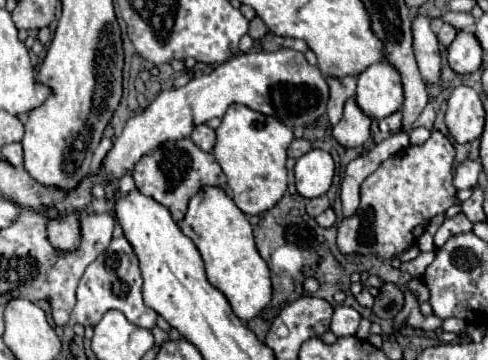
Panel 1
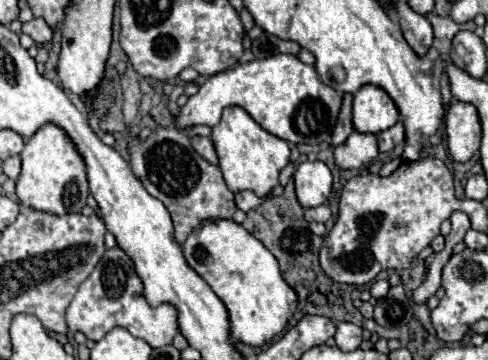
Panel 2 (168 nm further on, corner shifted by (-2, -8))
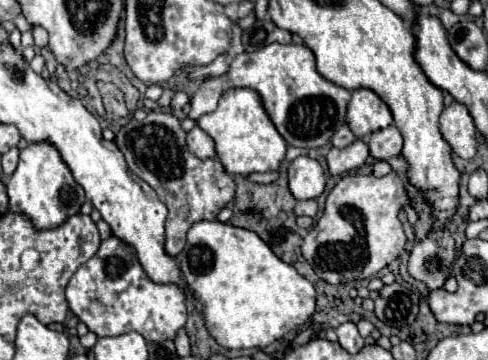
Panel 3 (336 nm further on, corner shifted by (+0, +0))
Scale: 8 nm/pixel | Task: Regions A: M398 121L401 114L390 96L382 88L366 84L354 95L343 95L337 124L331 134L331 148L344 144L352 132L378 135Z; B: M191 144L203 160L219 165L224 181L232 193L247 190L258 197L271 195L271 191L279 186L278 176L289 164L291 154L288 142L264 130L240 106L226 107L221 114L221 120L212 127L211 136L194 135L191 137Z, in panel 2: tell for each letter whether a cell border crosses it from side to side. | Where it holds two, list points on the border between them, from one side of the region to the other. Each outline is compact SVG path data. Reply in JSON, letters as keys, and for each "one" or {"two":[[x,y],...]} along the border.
{"A":{"two":[[353,95],[351,99],[351,121],[355,131]]},"B":{"two":[[210,137],[215,151],[219,164]]}}

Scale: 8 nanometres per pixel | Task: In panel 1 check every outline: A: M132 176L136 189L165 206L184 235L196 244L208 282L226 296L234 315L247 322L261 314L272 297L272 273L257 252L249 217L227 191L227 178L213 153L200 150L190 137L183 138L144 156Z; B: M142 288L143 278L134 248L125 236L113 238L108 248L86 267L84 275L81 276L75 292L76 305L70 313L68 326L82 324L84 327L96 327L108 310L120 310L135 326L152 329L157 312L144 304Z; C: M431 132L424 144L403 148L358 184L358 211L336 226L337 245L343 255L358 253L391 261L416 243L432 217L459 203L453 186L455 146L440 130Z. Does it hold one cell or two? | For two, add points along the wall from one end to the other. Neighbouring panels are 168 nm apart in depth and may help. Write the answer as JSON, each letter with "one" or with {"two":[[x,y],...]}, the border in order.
{"A":{"two":[[226,190],[219,185],[213,184],[202,187],[187,202],[180,223]]},"B":"one","C":"one"}

